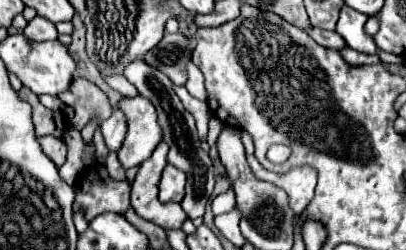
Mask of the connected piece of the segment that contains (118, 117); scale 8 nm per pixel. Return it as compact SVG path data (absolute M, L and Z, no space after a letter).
M114 109L110 119L106 119L102 123L102 135L104 135L104 141L110 151L118 151L122 147L126 129L128 129L128 123L126 123L124 113L120 113L120 109Z

